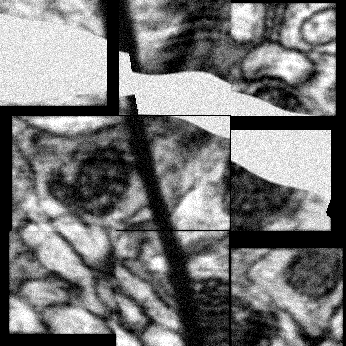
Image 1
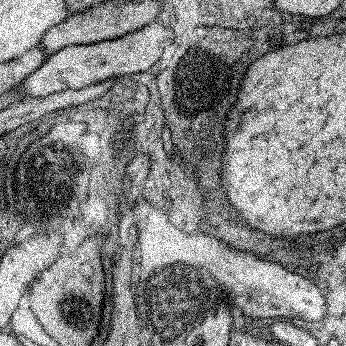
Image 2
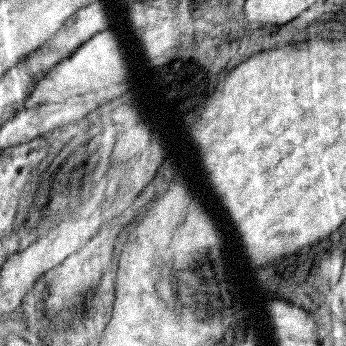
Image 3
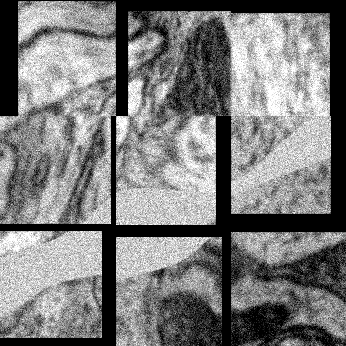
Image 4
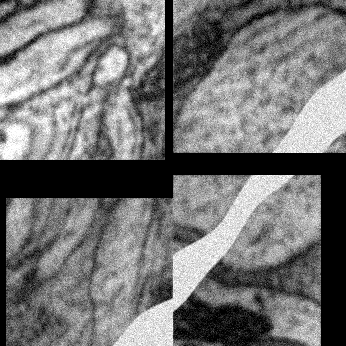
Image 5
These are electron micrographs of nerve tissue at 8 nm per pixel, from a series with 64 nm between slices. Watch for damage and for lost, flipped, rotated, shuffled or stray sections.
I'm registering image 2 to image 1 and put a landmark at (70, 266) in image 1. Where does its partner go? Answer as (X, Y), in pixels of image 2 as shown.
(119, 23)

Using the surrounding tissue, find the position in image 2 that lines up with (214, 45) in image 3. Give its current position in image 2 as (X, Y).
(224, 39)

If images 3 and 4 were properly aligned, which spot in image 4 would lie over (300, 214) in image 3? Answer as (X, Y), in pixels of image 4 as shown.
(304, 205)

